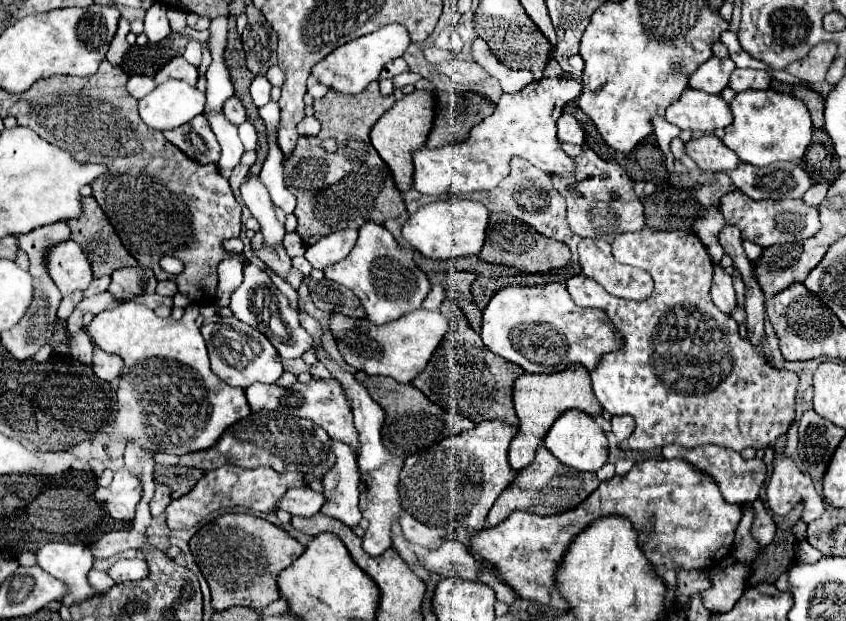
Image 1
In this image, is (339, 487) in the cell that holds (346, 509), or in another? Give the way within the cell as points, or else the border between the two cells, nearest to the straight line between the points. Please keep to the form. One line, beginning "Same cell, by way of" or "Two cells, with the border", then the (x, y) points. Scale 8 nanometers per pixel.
Same cell, by way of (348, 497)

